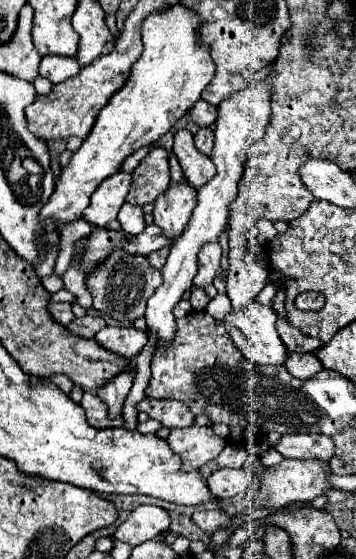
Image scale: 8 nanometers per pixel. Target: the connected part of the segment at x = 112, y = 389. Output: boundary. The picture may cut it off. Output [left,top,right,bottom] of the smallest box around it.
[97,358,137,418]

